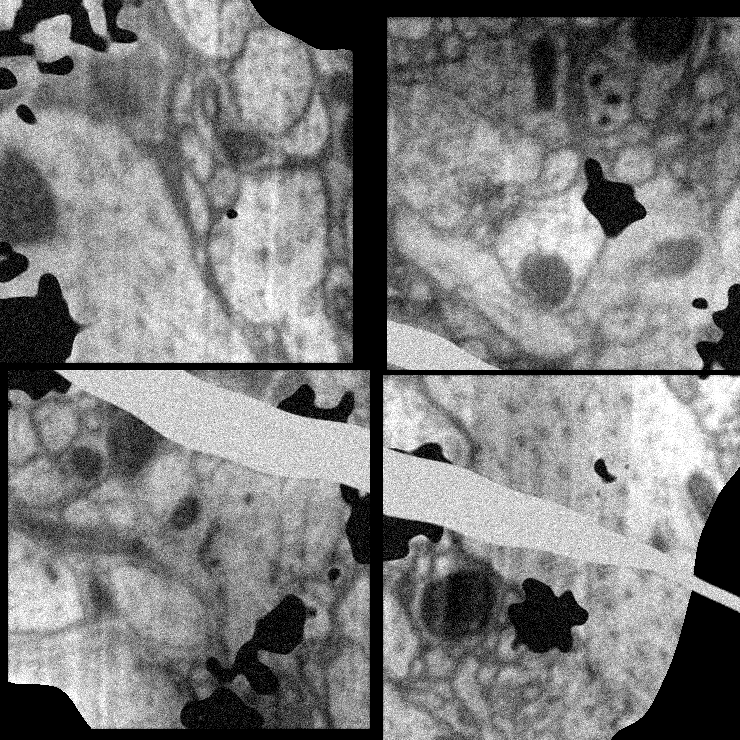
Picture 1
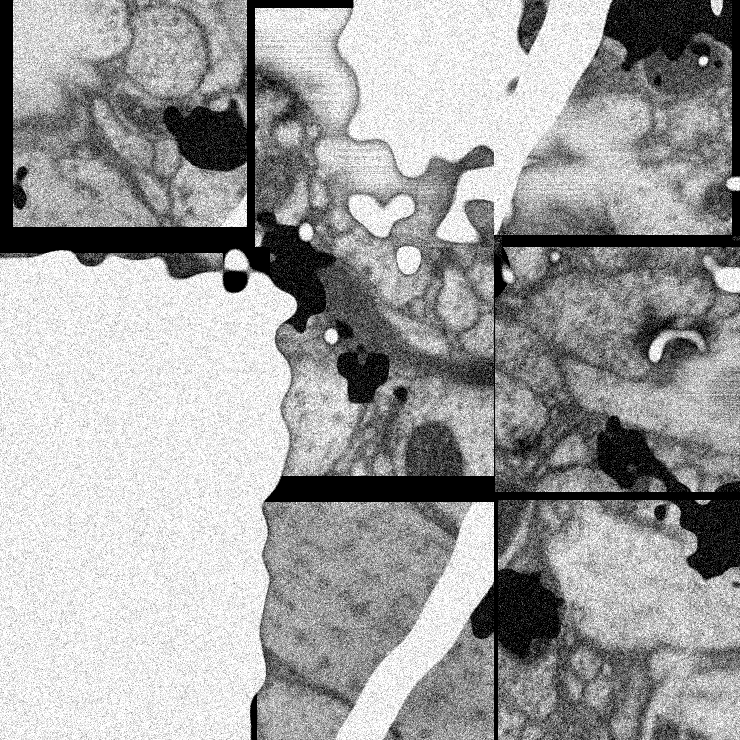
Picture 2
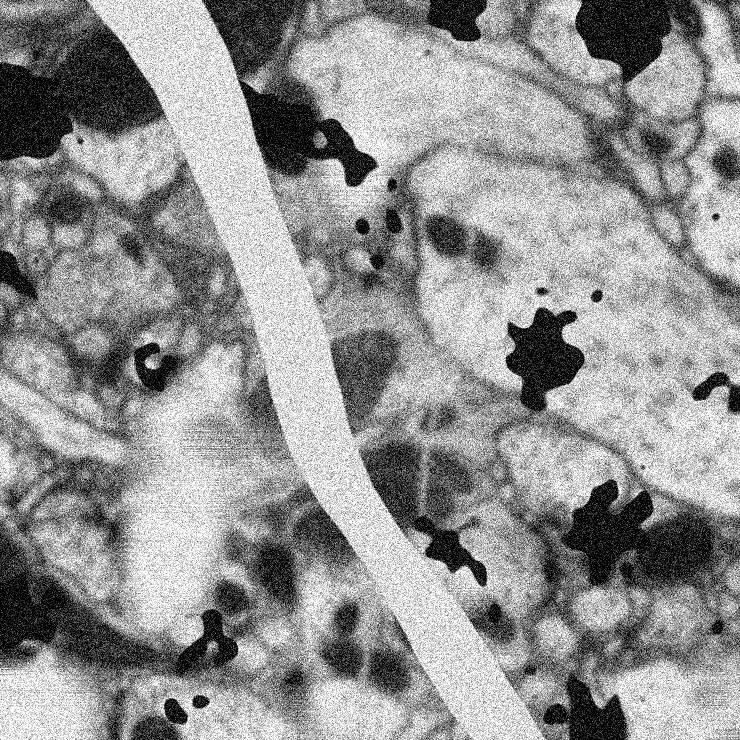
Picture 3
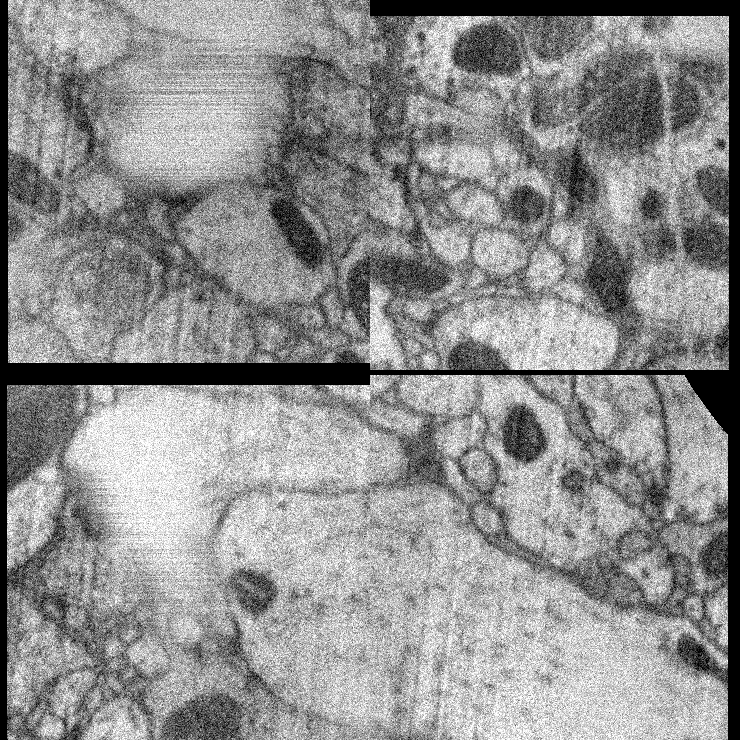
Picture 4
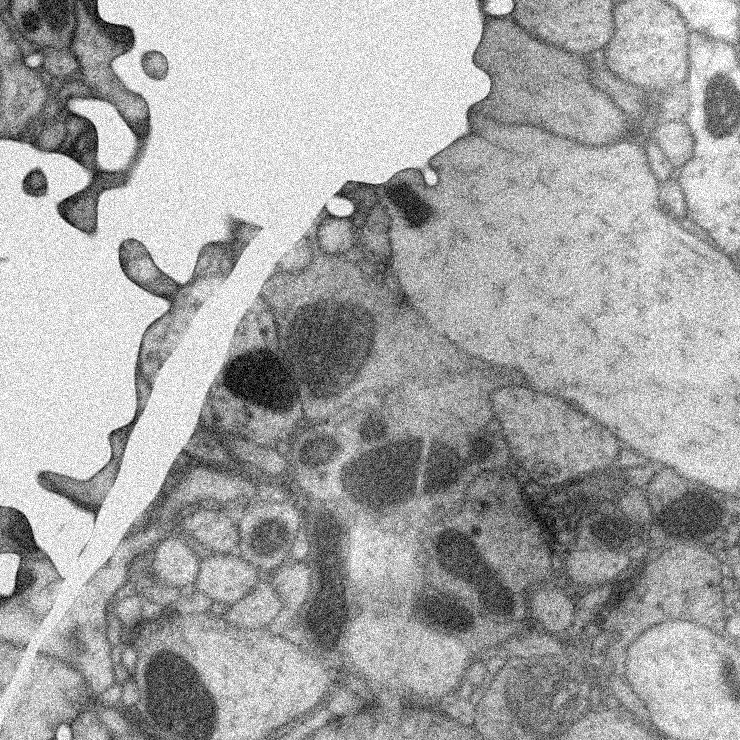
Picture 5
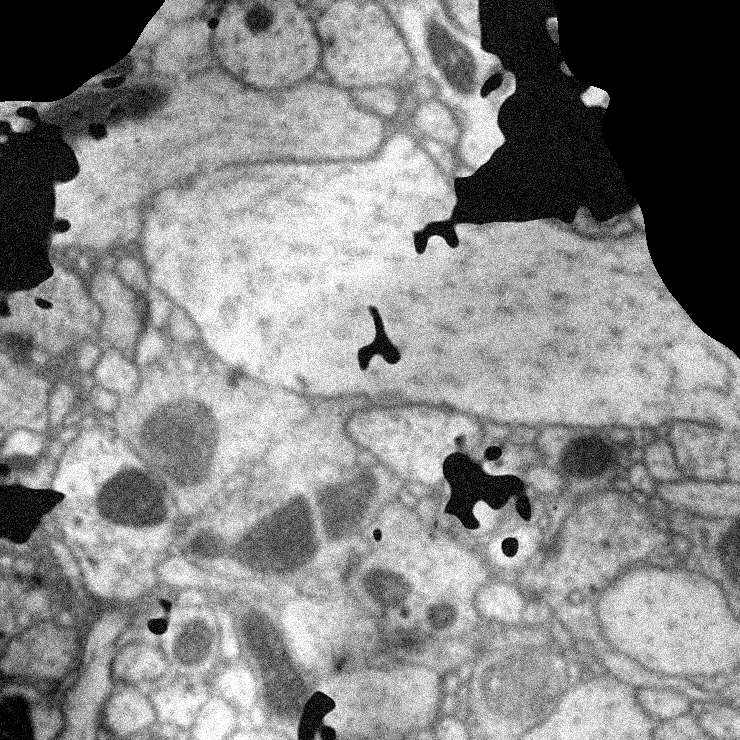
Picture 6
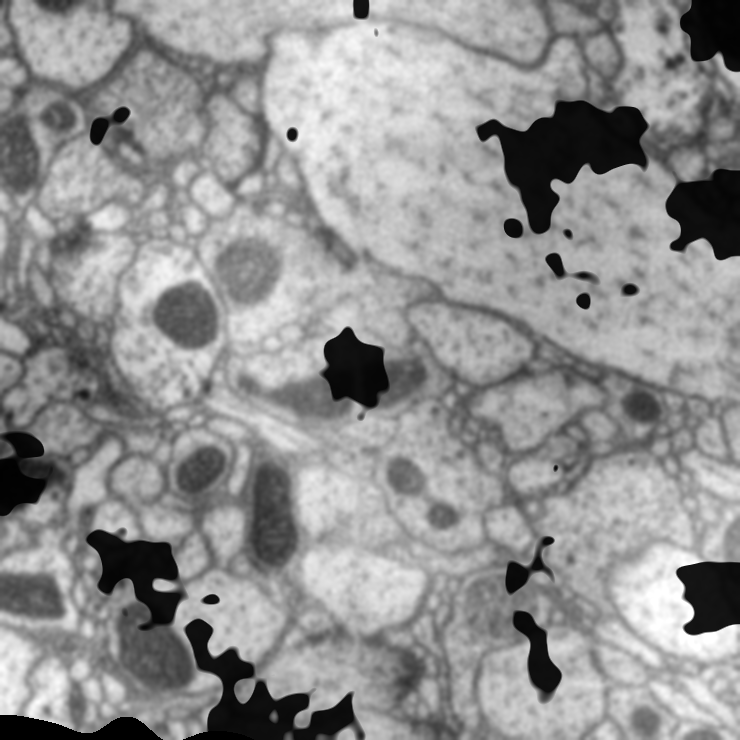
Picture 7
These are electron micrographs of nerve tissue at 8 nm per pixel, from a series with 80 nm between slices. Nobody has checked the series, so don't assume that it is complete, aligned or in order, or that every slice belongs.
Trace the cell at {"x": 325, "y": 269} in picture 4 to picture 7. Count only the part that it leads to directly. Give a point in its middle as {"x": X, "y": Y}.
{"x": 674, "y": 599}

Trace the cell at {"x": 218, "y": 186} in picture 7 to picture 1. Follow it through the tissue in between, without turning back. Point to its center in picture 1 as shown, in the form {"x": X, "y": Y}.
{"x": 633, "y": 164}

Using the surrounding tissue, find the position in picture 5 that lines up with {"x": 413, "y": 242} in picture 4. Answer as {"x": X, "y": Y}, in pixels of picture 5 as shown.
{"x": 144, "y": 547}

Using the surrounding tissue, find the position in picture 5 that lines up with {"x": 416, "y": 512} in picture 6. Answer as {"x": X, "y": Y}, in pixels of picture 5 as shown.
{"x": 514, "y": 499}

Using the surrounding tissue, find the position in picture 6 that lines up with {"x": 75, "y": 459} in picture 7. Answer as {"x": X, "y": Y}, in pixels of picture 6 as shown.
{"x": 69, "y": 674}

